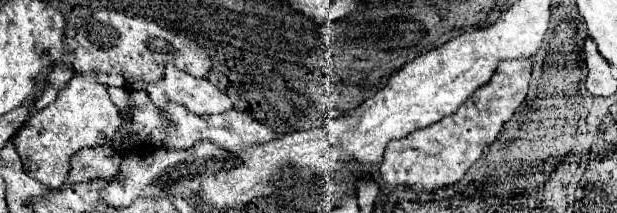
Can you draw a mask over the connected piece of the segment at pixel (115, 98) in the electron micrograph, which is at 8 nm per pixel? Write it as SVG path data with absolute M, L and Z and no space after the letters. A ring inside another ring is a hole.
M108 88L108 94L110 94L110 100L122 110L124 120L130 120L130 98L128 98L128 92L124 88Z

